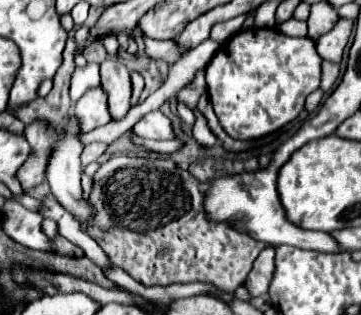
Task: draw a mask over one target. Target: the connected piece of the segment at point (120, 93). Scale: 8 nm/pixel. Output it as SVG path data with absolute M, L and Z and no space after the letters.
M105 60L101 64L101 84L109 94L113 120L123 118L131 108L131 78L125 64L119 60Z

